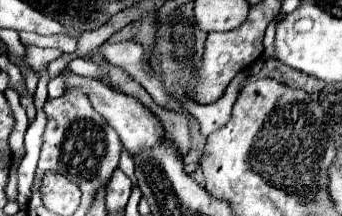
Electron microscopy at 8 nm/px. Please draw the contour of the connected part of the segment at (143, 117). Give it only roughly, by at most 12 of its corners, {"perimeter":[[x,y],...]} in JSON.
{"perimeter":[[71,71],[49,81],[49,99],[77,87],[131,155],[165,133],[139,99]]}

